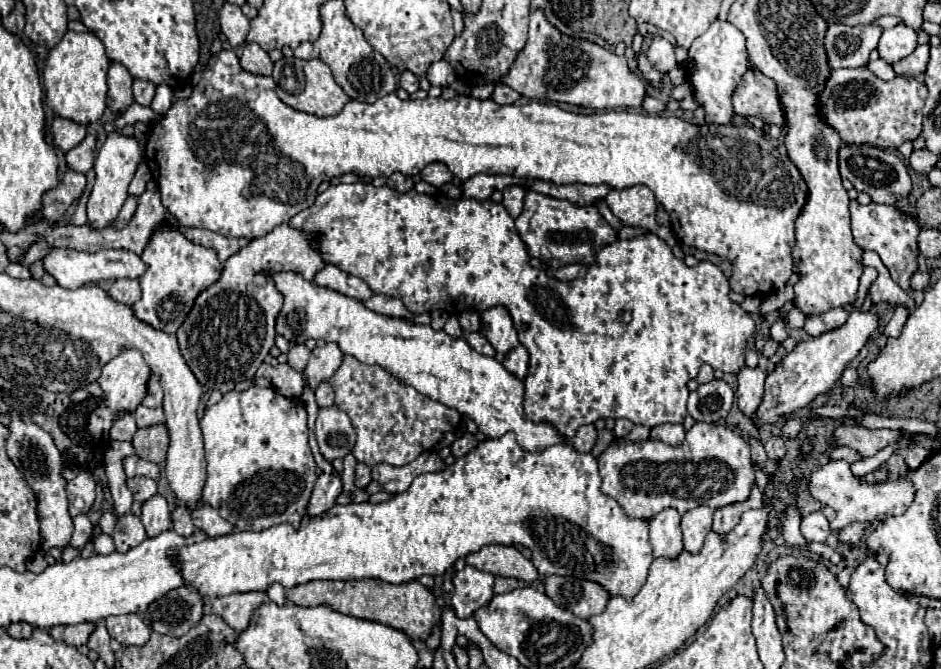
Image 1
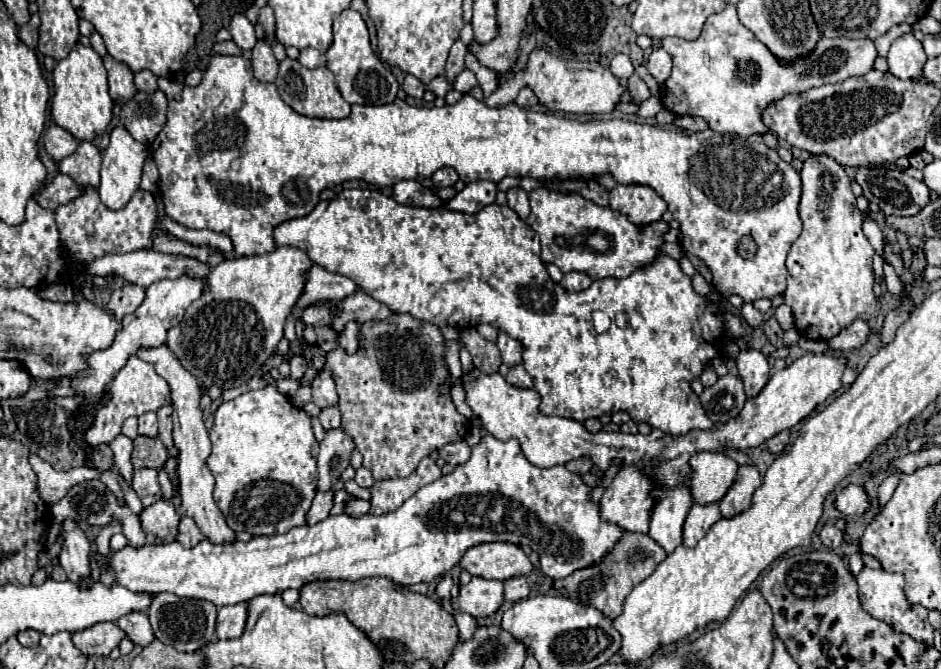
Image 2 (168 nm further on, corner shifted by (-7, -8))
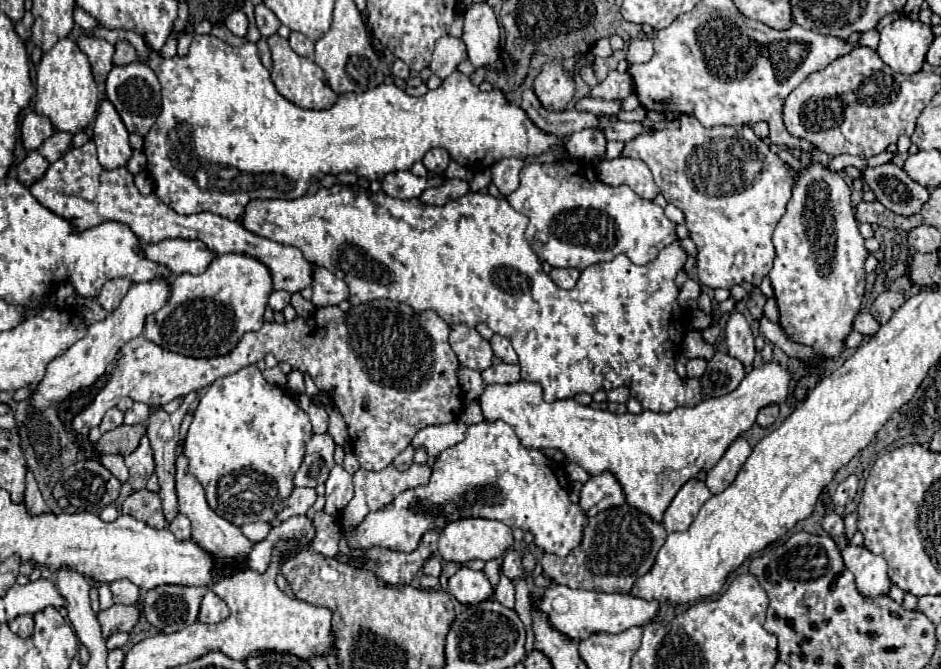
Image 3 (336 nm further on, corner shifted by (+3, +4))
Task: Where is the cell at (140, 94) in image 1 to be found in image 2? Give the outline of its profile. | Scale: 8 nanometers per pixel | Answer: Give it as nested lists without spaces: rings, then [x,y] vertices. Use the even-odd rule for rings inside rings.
[[[140,70],[134,74],[134,84],[138,90],[142,92],[154,92],[158,90],[158,84],[156,84],[156,76],[150,72],[150,70]]]

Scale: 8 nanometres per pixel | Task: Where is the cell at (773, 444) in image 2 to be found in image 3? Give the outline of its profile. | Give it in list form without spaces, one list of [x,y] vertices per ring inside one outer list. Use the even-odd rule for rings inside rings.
[[[766,406],[766,408],[762,408],[760,414],[758,414],[758,420],[756,420],[758,426],[760,428],[770,428],[774,424],[774,420],[778,418],[776,414],[778,414],[778,406]]]

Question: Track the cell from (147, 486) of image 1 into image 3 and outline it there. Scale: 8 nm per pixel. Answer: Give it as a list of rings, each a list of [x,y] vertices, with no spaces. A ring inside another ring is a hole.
[[[144,436],[142,442],[140,442],[140,446],[130,456],[126,456],[124,460],[126,460],[126,466],[130,470],[128,484],[134,490],[142,490],[146,486],[146,480],[154,472],[154,460],[152,460],[152,450],[150,450],[148,438]]]

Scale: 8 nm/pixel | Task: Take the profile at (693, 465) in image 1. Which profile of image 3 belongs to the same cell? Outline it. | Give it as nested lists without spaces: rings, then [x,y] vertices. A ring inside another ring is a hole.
[[[612,472],[592,476],[580,492],[580,506],[586,512],[586,516],[594,516],[602,510],[618,508],[624,504],[626,504],[624,490]]]

